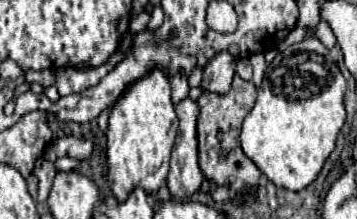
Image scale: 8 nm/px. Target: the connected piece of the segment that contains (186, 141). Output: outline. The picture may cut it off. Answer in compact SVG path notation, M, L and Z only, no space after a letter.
M187 97L175 105L175 111L179 117L179 133L171 155L167 187L175 199L187 199L199 189L203 181L203 173L199 167L199 151L197 151L199 105L197 101Z

